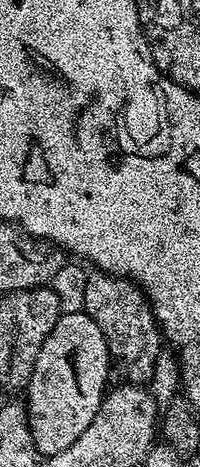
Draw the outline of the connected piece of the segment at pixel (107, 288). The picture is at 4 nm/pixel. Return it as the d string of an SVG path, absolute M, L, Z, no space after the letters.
M101 270L91 273L82 288L81 311L86 312L92 322L96 322L96 326L100 326L110 359L117 367L118 364L122 367L125 379L139 386L148 385L157 404L167 406L179 395L182 370L178 367L178 358L173 351L162 352L164 337L146 293L124 276L111 276Z

